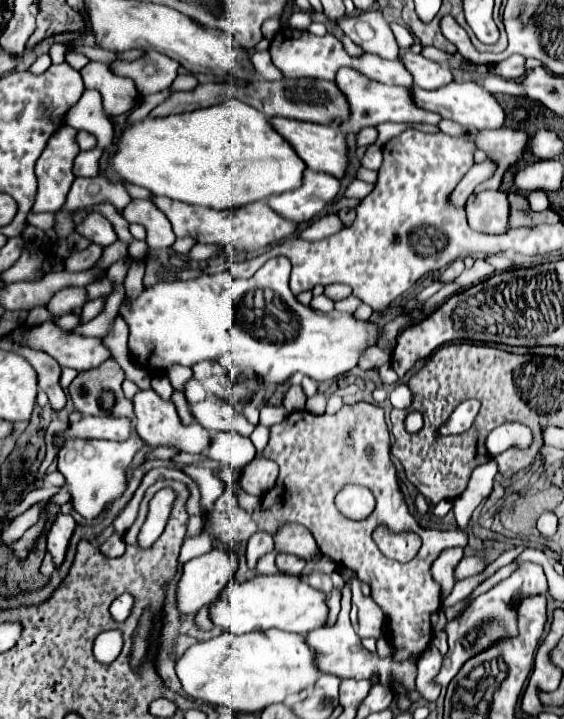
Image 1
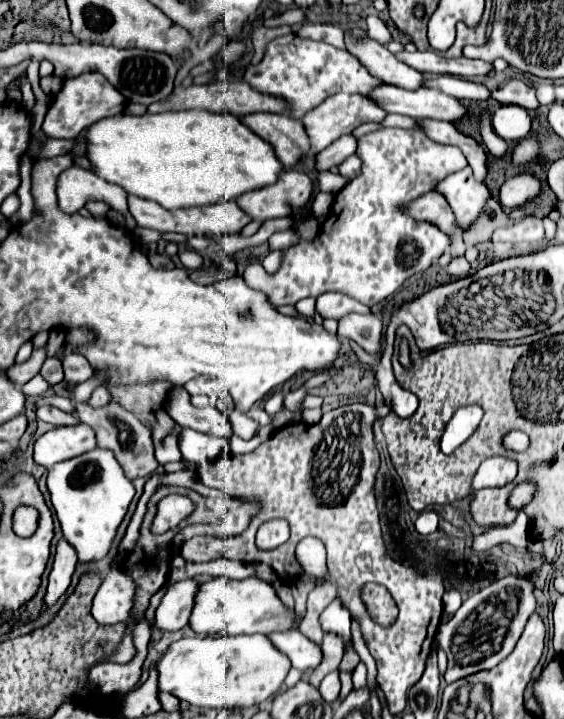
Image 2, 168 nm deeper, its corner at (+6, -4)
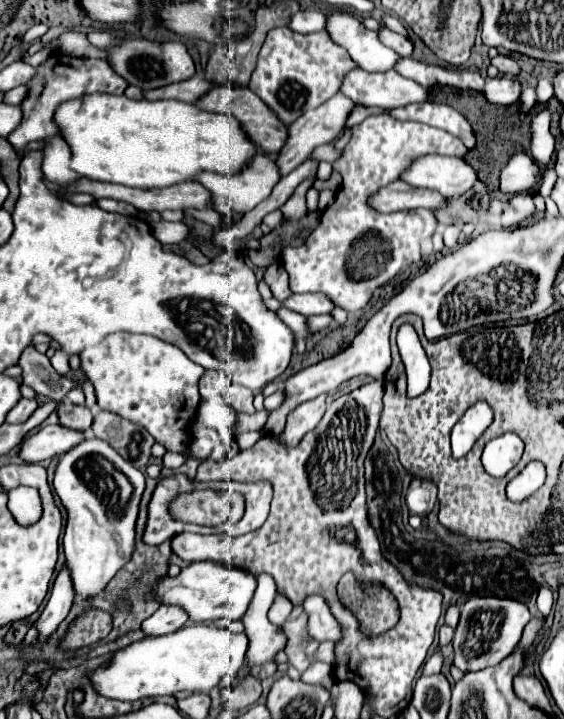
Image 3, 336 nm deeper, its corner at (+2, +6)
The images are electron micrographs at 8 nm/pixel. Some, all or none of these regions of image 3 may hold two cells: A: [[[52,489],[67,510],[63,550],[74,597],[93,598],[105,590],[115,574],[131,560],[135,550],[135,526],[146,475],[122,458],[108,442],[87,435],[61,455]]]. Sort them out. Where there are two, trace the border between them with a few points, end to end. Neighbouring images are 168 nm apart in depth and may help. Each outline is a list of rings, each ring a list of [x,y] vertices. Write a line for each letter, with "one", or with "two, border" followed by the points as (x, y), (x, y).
A: one

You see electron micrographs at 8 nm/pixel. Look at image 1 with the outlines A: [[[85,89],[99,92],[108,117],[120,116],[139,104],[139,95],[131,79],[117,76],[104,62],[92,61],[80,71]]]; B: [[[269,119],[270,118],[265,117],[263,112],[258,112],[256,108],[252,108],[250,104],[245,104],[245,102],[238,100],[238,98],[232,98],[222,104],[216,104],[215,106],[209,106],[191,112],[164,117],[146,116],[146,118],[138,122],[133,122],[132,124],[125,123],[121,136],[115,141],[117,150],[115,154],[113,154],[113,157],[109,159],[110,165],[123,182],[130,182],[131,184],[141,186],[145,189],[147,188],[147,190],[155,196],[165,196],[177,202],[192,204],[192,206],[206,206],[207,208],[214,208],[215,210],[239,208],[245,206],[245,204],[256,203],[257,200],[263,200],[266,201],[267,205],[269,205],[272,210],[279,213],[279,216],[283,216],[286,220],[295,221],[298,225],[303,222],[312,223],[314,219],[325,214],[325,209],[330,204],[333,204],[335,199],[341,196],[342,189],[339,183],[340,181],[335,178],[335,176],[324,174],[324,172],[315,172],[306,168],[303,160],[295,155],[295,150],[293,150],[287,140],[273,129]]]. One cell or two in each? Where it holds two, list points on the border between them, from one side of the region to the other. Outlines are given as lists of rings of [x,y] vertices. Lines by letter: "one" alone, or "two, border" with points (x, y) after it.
A: one
B: two, border (306, 168), (302, 172), (301, 182), (296, 187), (281, 194), (271, 194), (265, 200)

